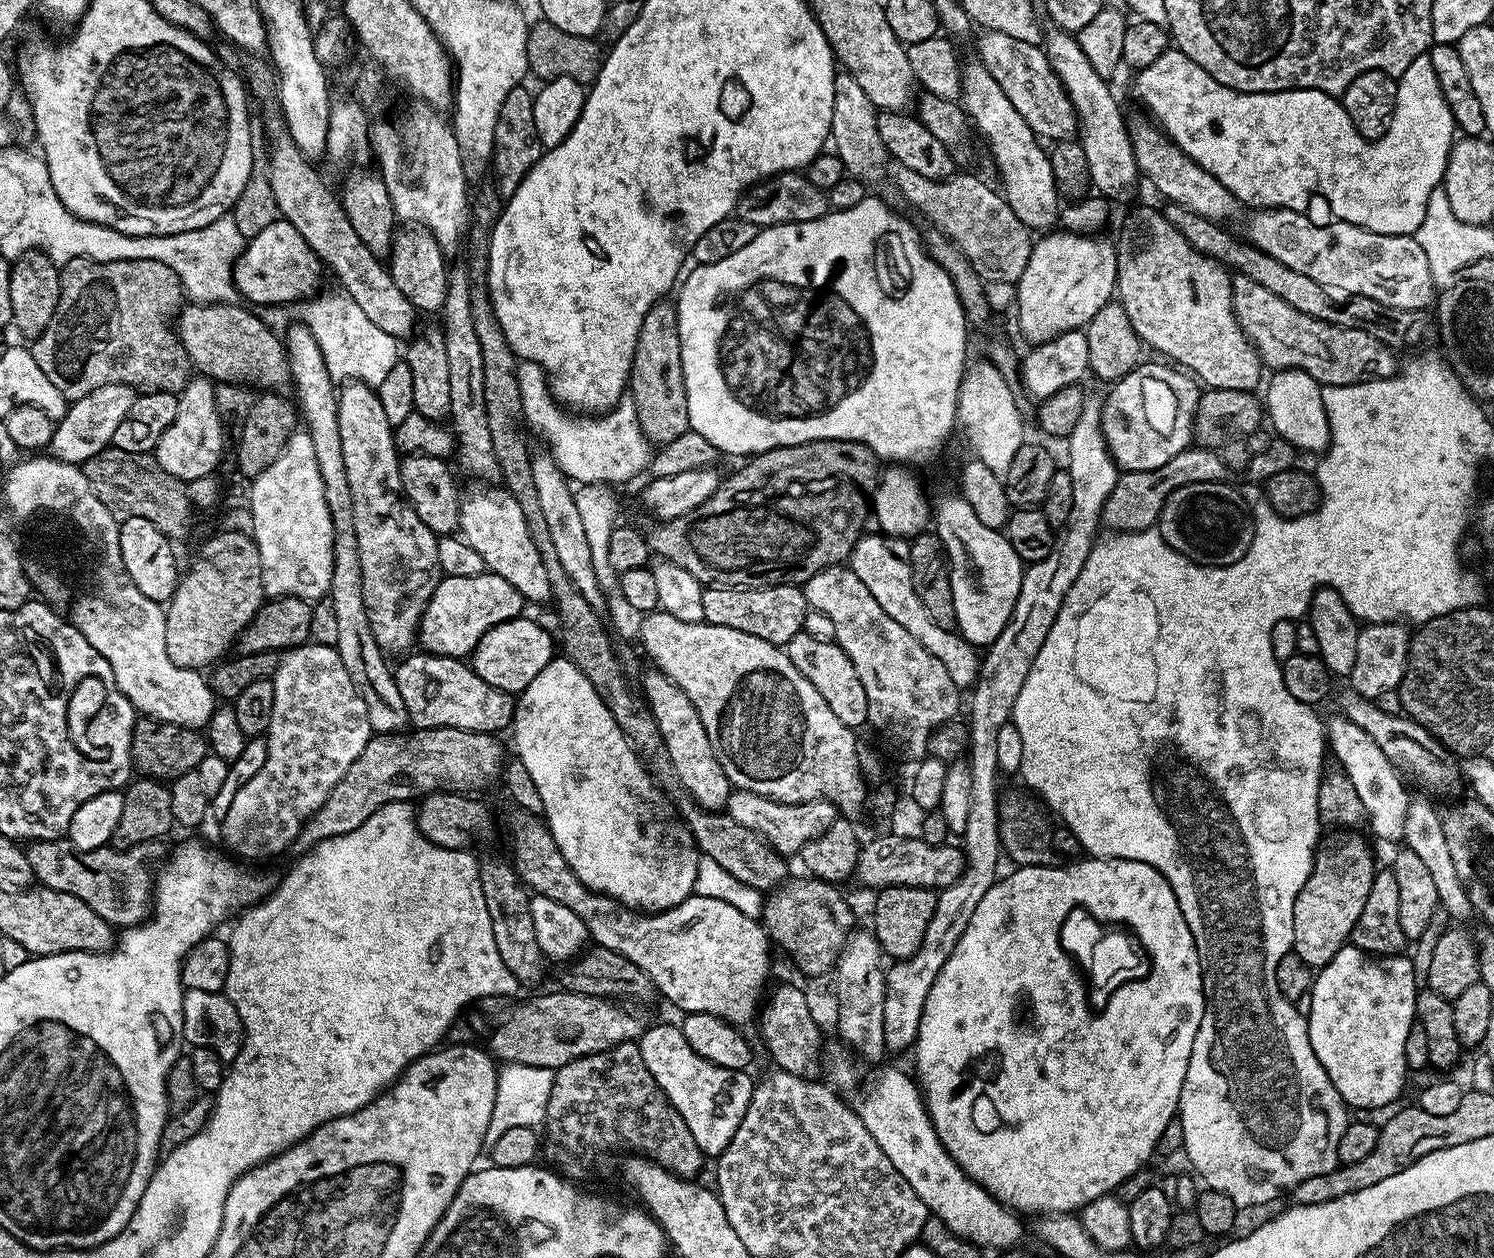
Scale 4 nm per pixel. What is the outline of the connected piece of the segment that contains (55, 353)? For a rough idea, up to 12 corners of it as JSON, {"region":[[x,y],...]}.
{"region":[[162,262],[60,268],[31,341],[69,402],[99,387],[187,386]]}

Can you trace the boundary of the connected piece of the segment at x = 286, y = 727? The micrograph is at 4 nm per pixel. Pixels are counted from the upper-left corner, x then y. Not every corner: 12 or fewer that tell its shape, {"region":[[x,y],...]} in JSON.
{"region":[[333,645],[281,655],[222,846],[290,848],[373,735]]}

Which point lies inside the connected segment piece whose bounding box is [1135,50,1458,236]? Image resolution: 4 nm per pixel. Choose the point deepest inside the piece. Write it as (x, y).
(1271, 149)

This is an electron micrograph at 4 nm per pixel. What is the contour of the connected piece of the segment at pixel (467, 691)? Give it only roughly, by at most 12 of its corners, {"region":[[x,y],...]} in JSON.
{"region":[[408,654],[394,675],[417,729],[500,734],[516,701],[463,659]]}

